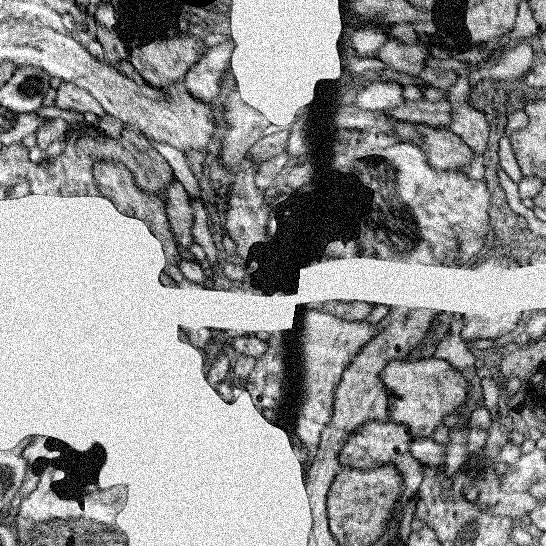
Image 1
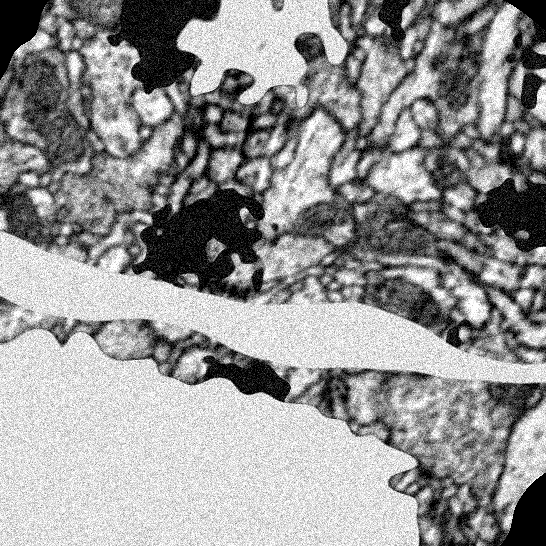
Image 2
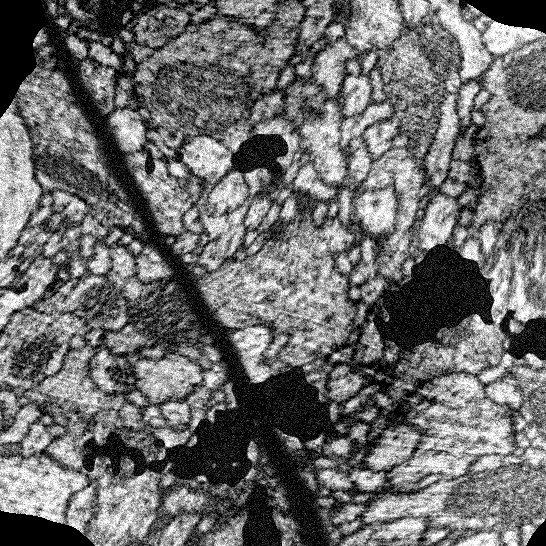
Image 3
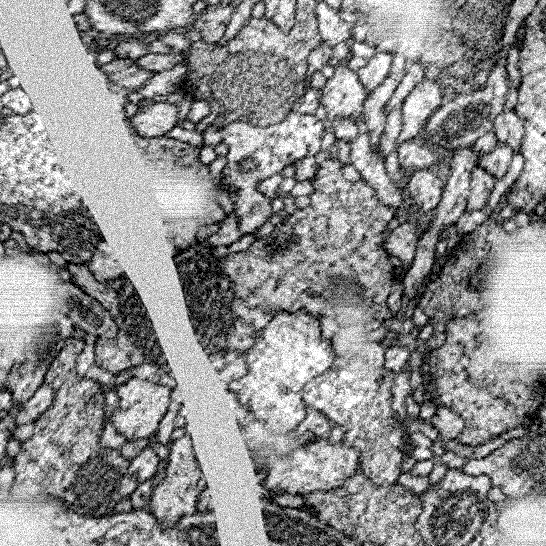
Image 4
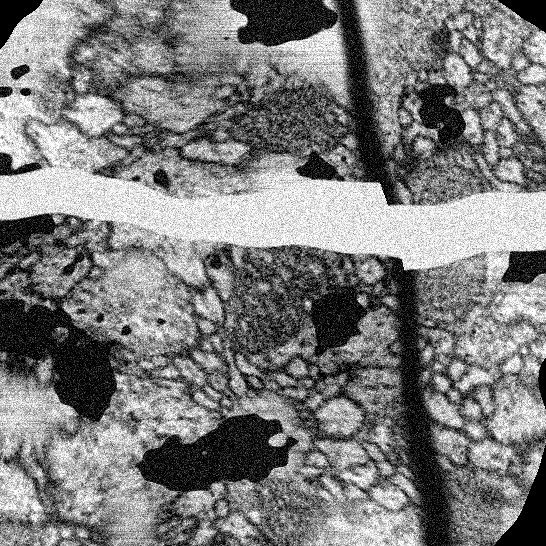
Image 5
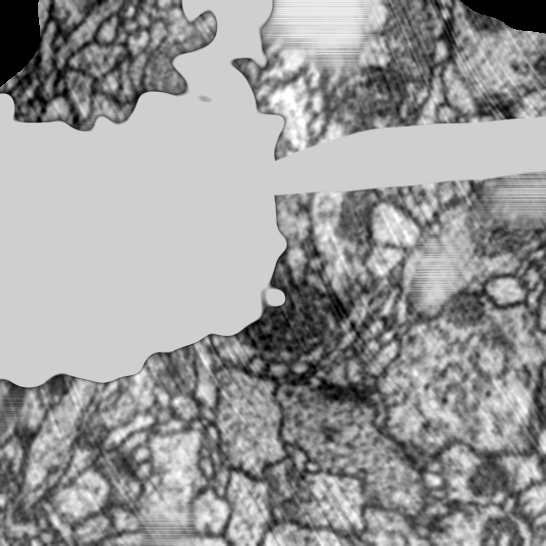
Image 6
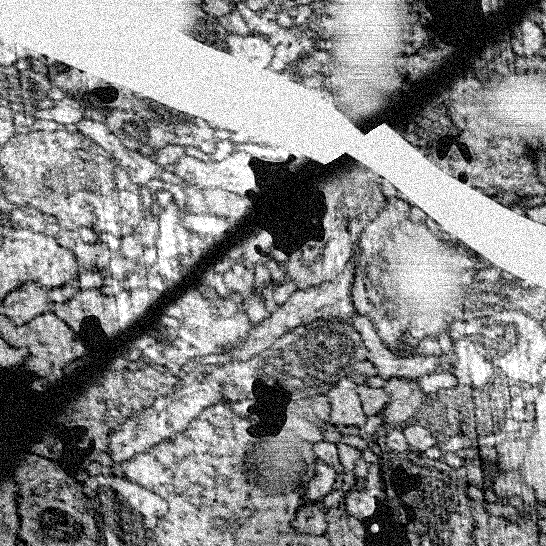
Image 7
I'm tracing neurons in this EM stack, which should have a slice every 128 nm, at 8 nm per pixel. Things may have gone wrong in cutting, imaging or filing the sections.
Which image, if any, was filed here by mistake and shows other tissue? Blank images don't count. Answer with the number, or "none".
1

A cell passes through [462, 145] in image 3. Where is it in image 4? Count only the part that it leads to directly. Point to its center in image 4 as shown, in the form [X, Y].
[508, 127]

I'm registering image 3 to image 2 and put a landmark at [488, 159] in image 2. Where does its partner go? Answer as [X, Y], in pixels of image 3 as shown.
[88, 405]

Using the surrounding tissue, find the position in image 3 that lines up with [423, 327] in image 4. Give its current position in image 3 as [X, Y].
[382, 370]

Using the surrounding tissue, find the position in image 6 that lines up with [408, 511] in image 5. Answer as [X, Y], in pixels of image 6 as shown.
[451, 98]

